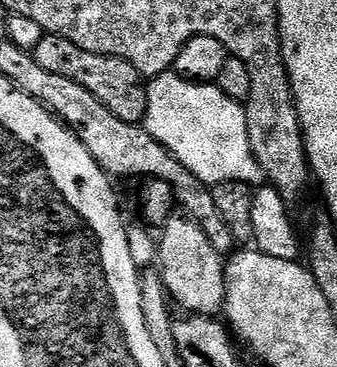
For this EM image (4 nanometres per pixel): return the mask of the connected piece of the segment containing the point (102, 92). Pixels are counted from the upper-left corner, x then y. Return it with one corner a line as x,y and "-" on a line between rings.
44,35
41,43
37,43
33,56
41,67
45,67
45,71
53,71
53,75
63,75
65,79
85,87
85,91
99,99
117,119
138,125
146,118
147,85
133,63
120,57
90,53
77,47
77,43
69,43
69,39
50,35

